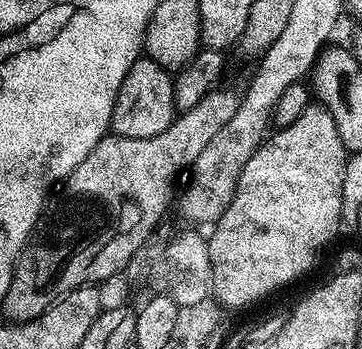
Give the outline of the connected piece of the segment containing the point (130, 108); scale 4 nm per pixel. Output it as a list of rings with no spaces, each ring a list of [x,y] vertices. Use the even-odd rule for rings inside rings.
[[[140,57],[128,69],[124,77],[124,85],[120,85],[120,93],[116,93],[116,105],[112,109],[110,131],[120,137],[147,139],[156,137],[156,133],[164,133],[168,125],[176,118],[174,103],[174,79],[171,72],[166,71],[149,57]]]

